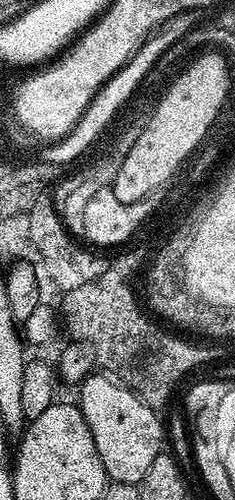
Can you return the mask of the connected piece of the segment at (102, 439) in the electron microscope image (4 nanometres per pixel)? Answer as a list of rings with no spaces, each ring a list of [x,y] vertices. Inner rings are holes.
[[[104,372],[89,374],[79,383],[78,390],[80,411],[90,428],[90,436],[94,436],[94,448],[98,448],[98,456],[109,479],[139,484],[166,446],[166,426],[161,415]]]

